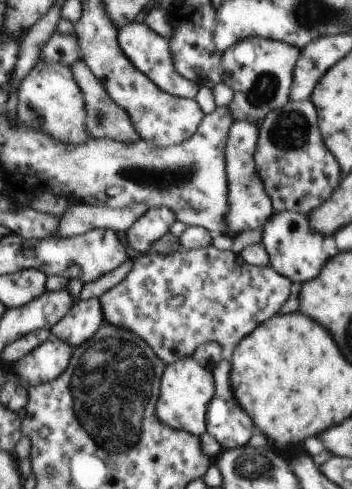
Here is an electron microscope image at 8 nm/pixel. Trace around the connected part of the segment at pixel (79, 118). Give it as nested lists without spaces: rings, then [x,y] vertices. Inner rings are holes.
[[[58,61],[39,62],[30,69],[30,73],[20,81],[18,87],[18,104],[16,111],[18,119],[54,141],[66,141],[66,143],[86,143],[88,131],[86,131],[86,110],[84,98],[77,81],[72,75],[72,70],[64,63]]]

